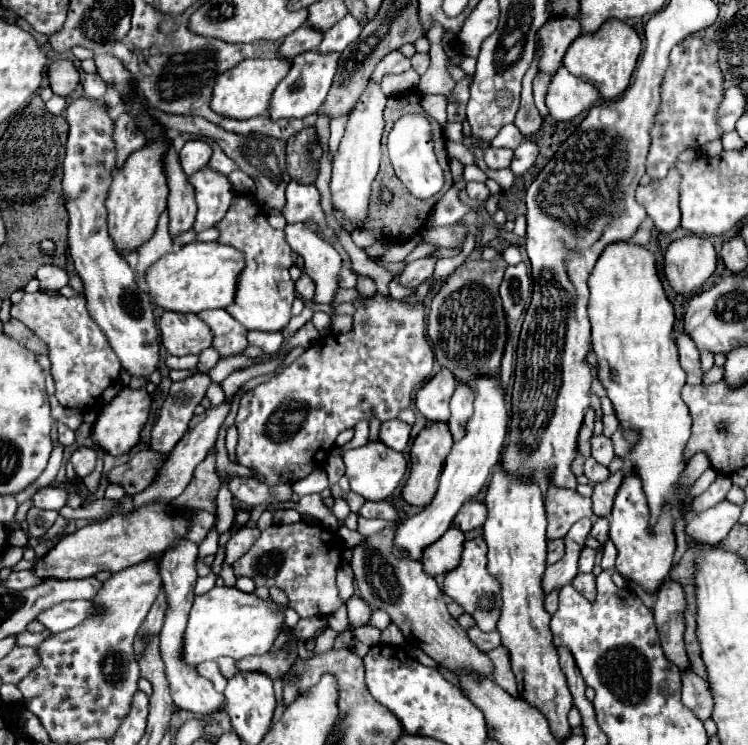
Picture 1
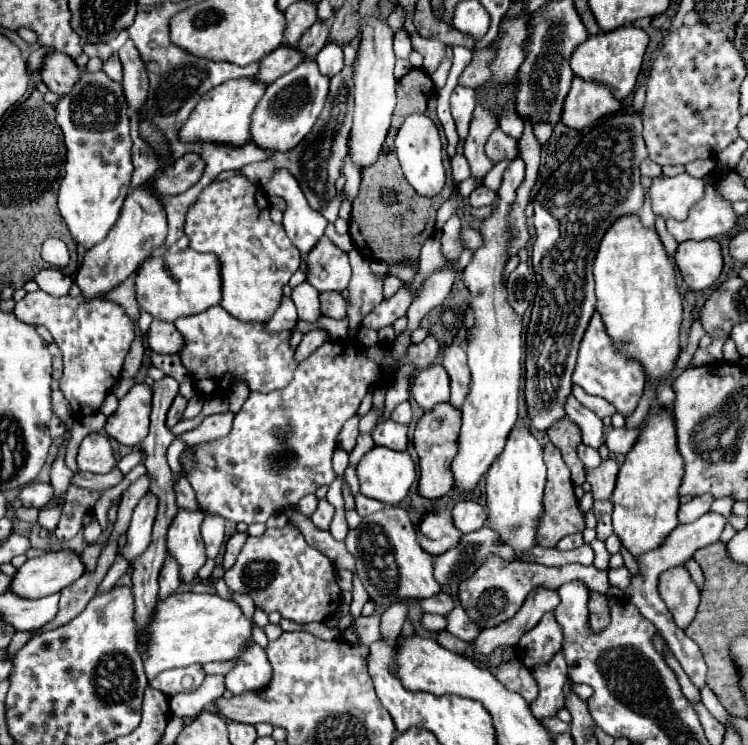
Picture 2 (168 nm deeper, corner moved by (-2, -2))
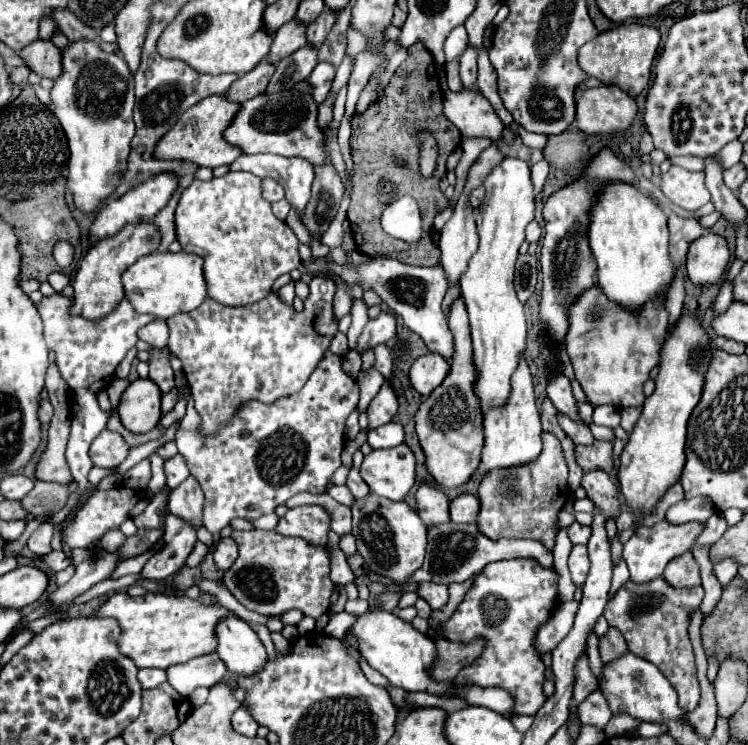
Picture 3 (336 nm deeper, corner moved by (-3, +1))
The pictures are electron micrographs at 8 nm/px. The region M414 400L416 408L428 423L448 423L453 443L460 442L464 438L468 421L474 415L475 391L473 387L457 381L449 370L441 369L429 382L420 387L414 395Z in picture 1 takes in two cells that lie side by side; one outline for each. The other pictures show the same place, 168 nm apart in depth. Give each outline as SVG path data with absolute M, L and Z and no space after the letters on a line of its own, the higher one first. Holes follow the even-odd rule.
M441 369L415 393L415 406L428 423L448 423L451 415L450 400L456 386L457 380L453 374Z
M457 381L456 390L450 400L450 418L448 426L453 436L453 443L460 442L466 434L468 421L474 415L475 391L473 387Z

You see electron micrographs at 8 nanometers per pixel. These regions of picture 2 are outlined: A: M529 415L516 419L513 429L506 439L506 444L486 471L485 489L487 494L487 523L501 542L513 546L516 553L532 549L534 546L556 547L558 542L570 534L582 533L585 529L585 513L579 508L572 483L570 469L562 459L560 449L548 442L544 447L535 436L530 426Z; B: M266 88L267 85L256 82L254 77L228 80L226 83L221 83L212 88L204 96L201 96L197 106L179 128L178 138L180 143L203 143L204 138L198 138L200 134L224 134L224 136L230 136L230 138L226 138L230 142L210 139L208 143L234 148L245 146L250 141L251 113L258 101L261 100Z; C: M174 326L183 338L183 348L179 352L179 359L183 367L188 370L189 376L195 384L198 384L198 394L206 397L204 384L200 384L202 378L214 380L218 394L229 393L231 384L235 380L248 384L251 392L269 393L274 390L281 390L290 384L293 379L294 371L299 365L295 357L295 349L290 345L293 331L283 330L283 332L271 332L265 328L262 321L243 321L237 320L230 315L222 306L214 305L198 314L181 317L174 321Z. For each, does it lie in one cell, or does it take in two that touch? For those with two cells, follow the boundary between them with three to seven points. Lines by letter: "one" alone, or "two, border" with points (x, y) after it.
A: two, border (543, 447), (546, 479), (541, 500), (542, 514), (535, 529), (537, 544)
B: one
C: one

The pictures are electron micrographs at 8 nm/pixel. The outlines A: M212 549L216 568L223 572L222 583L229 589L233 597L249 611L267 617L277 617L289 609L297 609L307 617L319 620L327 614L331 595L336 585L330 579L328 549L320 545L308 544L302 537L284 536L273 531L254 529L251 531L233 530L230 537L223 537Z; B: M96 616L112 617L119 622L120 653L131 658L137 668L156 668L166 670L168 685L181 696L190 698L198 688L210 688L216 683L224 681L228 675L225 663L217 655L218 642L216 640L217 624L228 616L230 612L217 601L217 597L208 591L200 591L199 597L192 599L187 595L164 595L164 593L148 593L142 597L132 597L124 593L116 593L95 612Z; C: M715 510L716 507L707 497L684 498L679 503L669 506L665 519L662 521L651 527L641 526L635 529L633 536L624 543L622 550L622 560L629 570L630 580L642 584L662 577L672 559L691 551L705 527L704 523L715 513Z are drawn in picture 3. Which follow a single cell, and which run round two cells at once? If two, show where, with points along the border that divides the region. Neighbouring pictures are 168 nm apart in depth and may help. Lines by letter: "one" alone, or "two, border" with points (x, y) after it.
A: two, border (230, 535), (237, 545), (237, 556), (223, 573)
B: two, border (215, 652), (197, 656), (178, 664), (172, 664), (166, 670)
C: two, border (665, 519), (673, 524), (695, 520), (703, 524)

